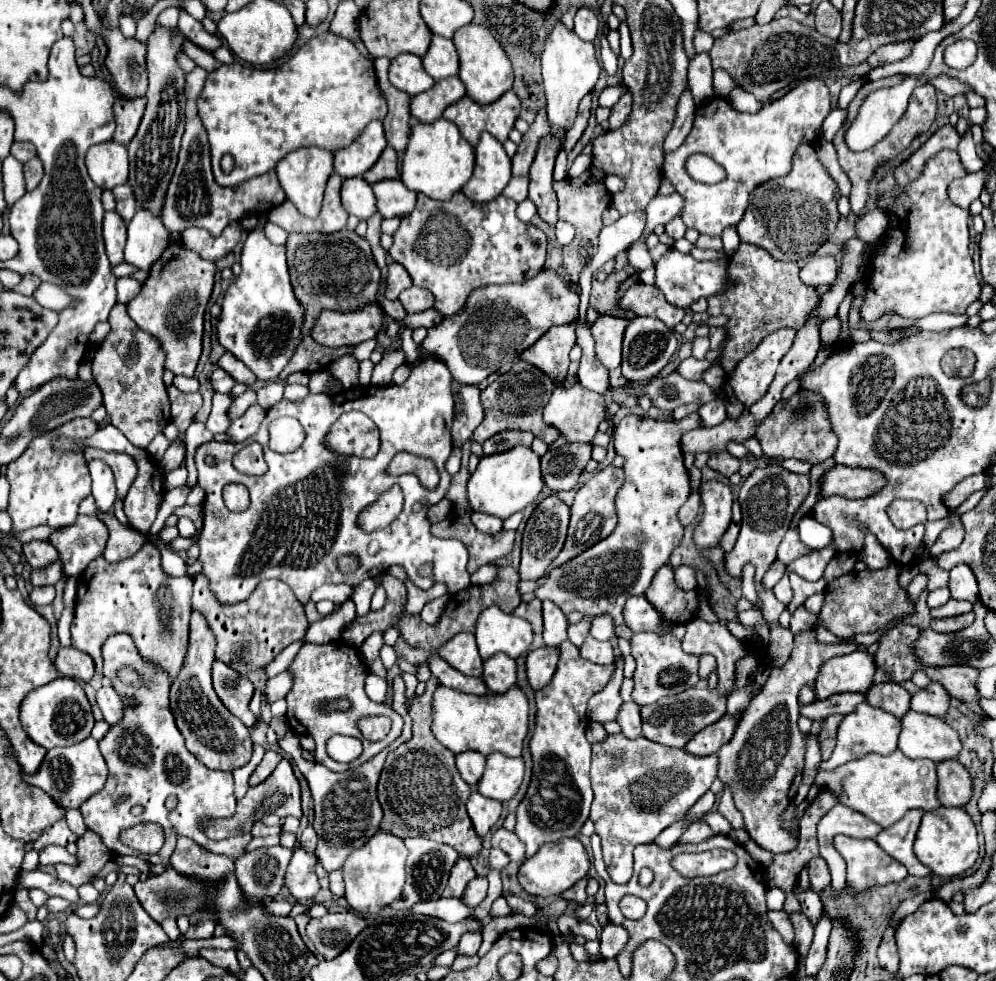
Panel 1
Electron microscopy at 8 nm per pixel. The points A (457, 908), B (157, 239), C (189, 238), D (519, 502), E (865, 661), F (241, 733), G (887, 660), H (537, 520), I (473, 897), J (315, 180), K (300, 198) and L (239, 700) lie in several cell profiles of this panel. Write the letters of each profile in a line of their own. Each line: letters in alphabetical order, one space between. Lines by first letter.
A
B
C
D
E
F
G
H
I
J K
L

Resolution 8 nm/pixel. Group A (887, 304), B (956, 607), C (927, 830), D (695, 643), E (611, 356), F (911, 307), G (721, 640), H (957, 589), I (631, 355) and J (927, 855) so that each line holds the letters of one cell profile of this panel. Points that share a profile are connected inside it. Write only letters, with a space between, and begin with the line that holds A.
A F
B
C J
D G
E
H
I

